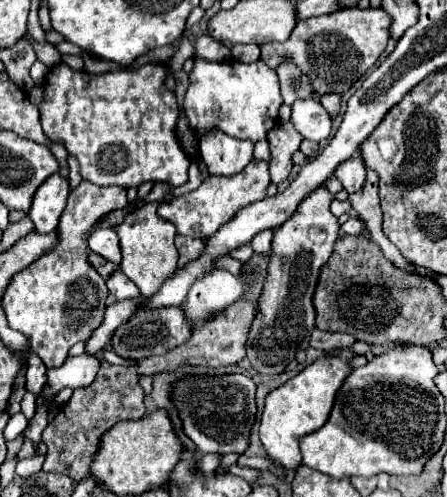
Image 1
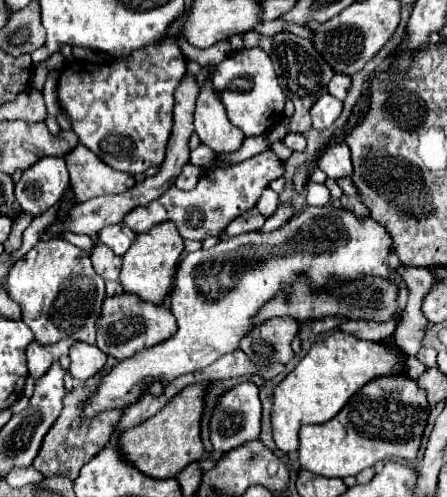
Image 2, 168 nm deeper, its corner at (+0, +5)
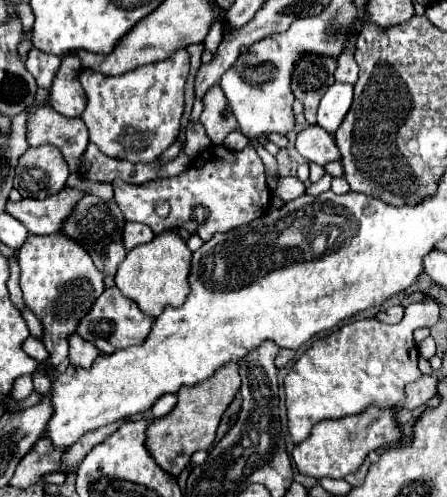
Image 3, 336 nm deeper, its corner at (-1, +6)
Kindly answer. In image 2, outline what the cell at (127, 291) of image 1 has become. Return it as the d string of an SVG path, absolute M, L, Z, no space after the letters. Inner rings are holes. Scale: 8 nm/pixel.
M94 236L94 248L90 250L90 256L94 258L94 270L96 270L104 280L114 280L114 282L118 282L122 258L116 256L106 244L102 244L98 236Z

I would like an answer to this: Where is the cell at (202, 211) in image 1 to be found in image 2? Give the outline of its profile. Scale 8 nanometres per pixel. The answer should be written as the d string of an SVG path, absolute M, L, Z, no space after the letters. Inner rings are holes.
M260 152L256 156L252 156L250 160L244 160L240 164L230 164L224 168L216 168L216 170L206 170L202 174L202 178L198 180L196 188L190 192L178 190L176 186L170 186L170 190L166 190L160 198L148 202L146 206L136 206L132 208L122 222L132 228L134 232L140 232L140 224L144 228L152 228L160 222L174 222L180 236L188 238L188 240L204 240L208 236L222 236L226 232L226 226L236 220L240 214L244 214L246 210L250 210L252 206L256 206L262 190L276 178L280 178L284 174L284 166L280 162L280 158L272 152Z

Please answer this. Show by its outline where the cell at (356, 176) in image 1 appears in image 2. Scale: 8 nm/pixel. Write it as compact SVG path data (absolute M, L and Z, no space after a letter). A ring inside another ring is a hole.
M344 142L342 144L330 144L330 146L320 150L320 156L318 156L316 164L330 178L350 176L350 170L352 170L350 150L348 150L348 146Z

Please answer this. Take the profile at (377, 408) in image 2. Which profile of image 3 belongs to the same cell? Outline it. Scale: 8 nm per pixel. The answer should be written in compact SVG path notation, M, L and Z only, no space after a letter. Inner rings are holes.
M373 405L355 415L317 423L311 429L311 435L293 449L291 455L293 455L295 467L299 469L299 473L315 477L315 479L321 479L321 477L343 479L345 475L355 473L371 451L405 443L401 423L395 419L397 411L399 411L399 407L379 409L377 405Z

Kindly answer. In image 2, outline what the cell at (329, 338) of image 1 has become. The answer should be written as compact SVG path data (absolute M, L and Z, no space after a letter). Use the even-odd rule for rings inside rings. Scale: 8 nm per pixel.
M394 318L386 320L386 322L374 322L374 320L350 320L346 324L340 324L340 330L348 332L348 334L354 334L358 338L366 338L366 340L384 340L384 338L390 338L392 332L394 332L396 324L394 324Z

